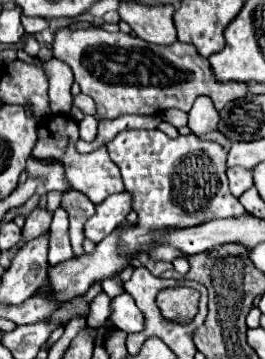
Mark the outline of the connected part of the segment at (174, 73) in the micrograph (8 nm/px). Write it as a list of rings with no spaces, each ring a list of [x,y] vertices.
[[[63,28],[55,34],[51,52],[53,58],[71,66],[81,92],[95,100],[97,116],[101,120],[113,120],[123,114],[161,114],[167,108],[189,112],[197,98],[197,80],[199,96],[209,96],[217,110],[227,102],[245,96],[249,90],[249,84],[243,82],[219,82],[209,60],[199,56],[191,44],[183,42],[159,46],[123,32]]]

